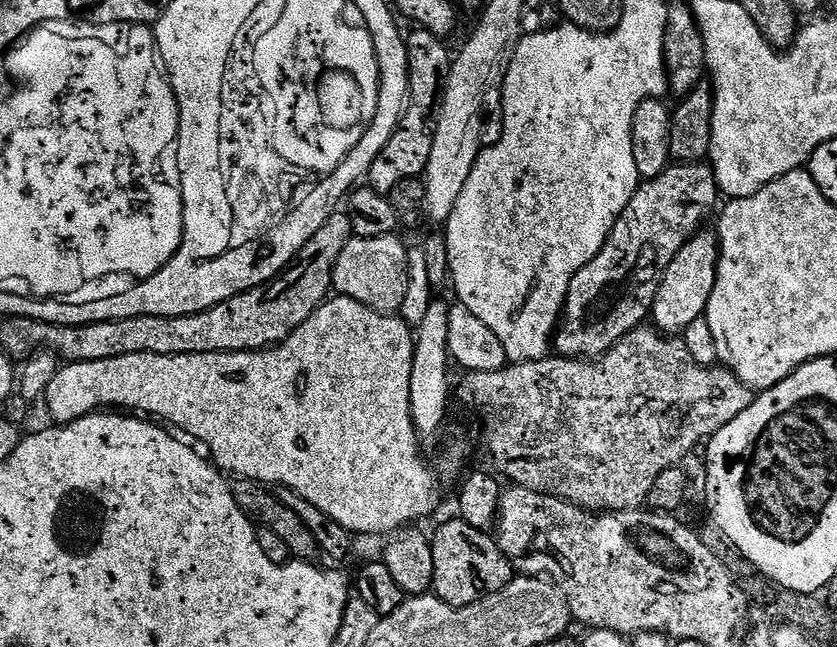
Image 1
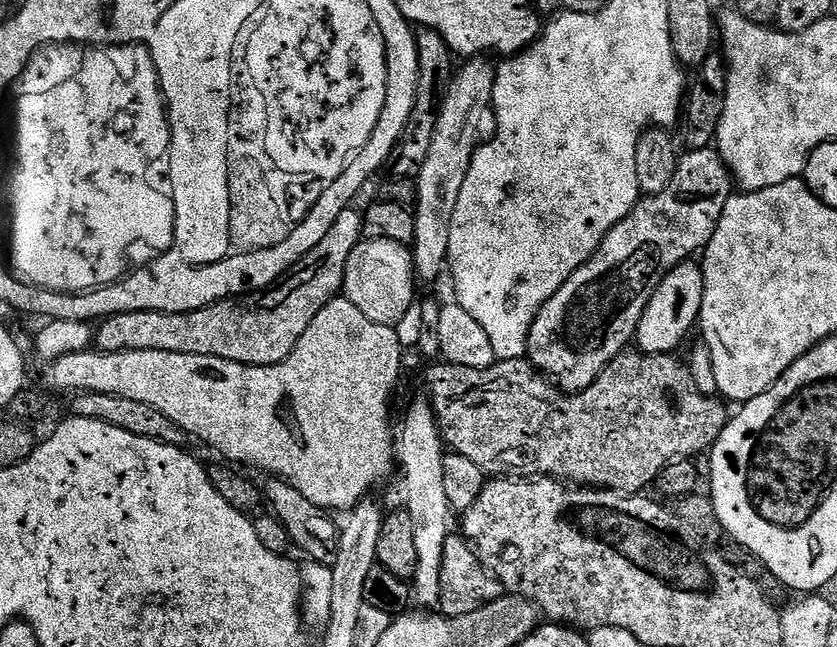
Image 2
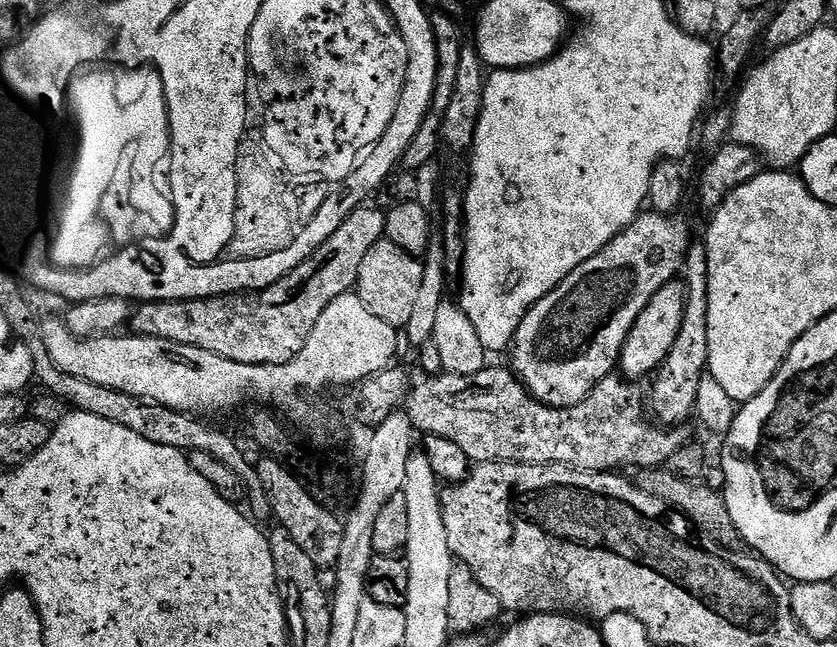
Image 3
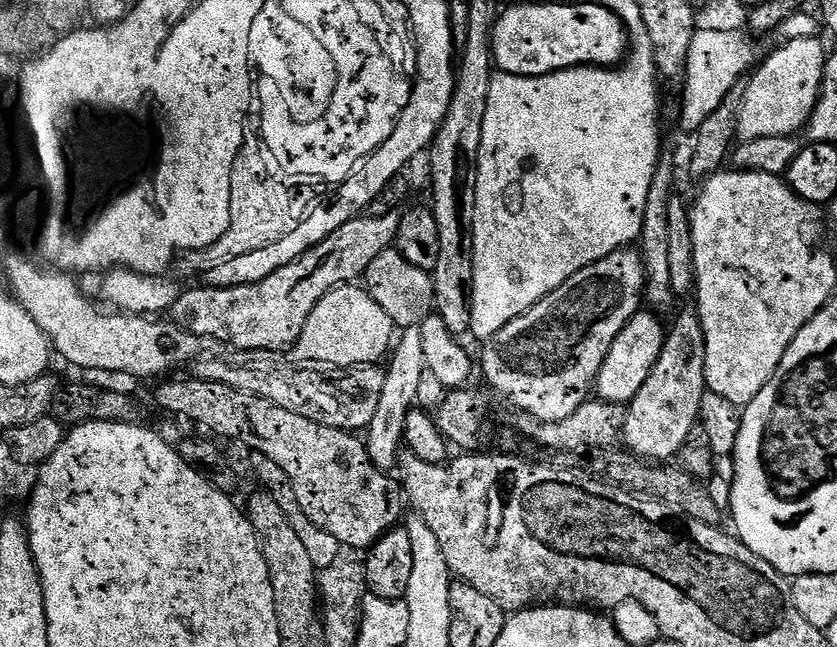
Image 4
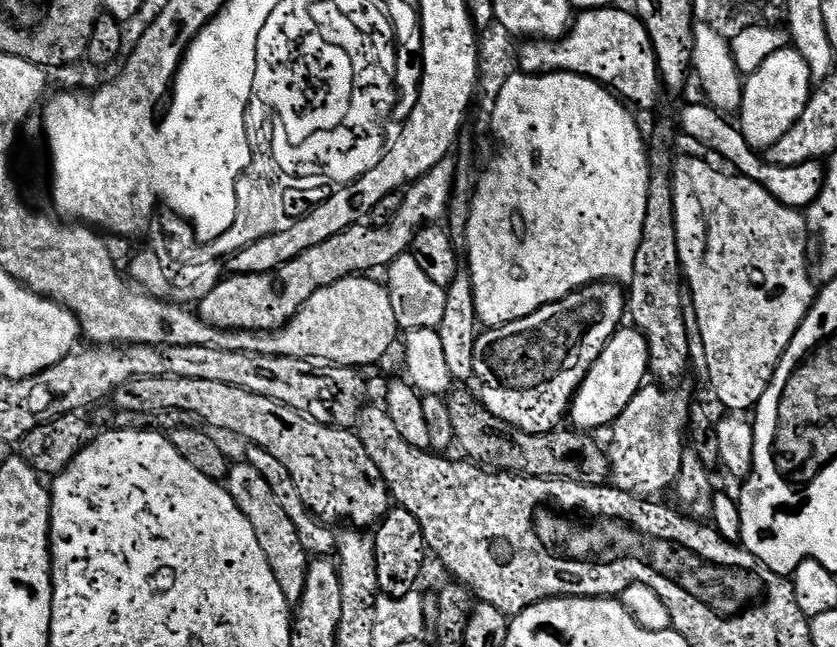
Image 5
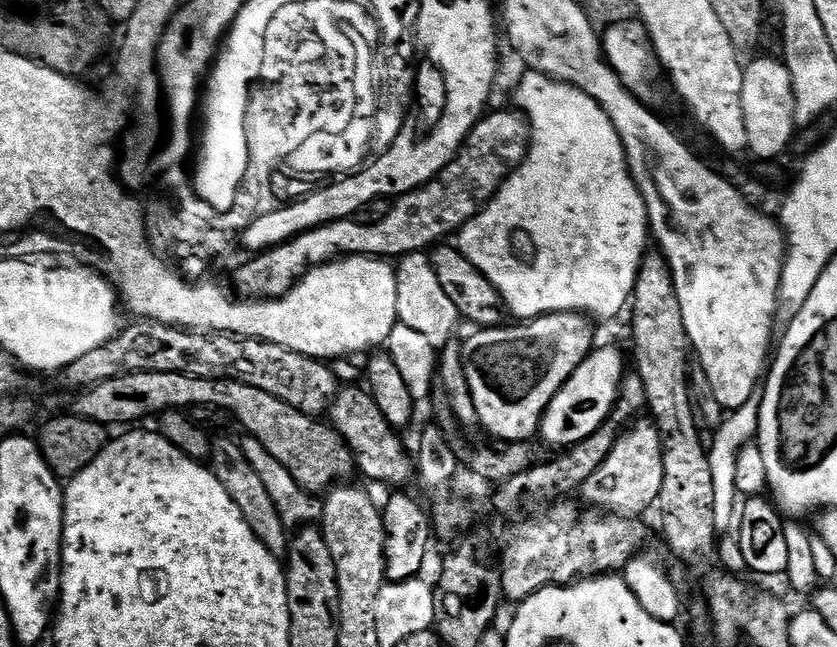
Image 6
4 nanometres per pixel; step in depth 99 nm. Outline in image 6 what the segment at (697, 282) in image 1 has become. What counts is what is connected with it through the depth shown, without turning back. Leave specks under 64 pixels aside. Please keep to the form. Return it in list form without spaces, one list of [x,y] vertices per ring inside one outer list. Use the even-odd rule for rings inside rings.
[[[600,348],[588,353],[587,358],[570,374],[570,378],[554,394],[550,406],[540,417],[539,439],[544,439],[552,450],[567,450],[573,444],[582,442],[594,434],[608,421],[612,414],[612,407],[620,398],[620,384],[624,381],[624,356],[616,348]]]

